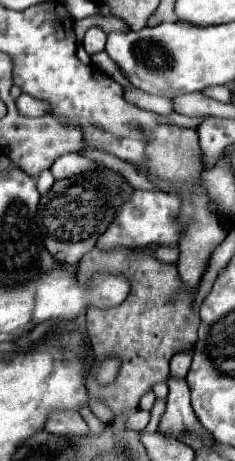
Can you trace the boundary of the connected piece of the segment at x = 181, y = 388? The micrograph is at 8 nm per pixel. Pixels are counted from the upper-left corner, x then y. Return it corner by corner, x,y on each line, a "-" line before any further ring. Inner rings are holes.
168,376
166,380
168,384
168,406
166,412
160,420
160,432
176,438
180,432
184,430
196,430
198,434
202,434
202,438
210,438
210,434
200,426
200,422
196,420
192,406
190,406
190,388
186,384
184,378
172,378

